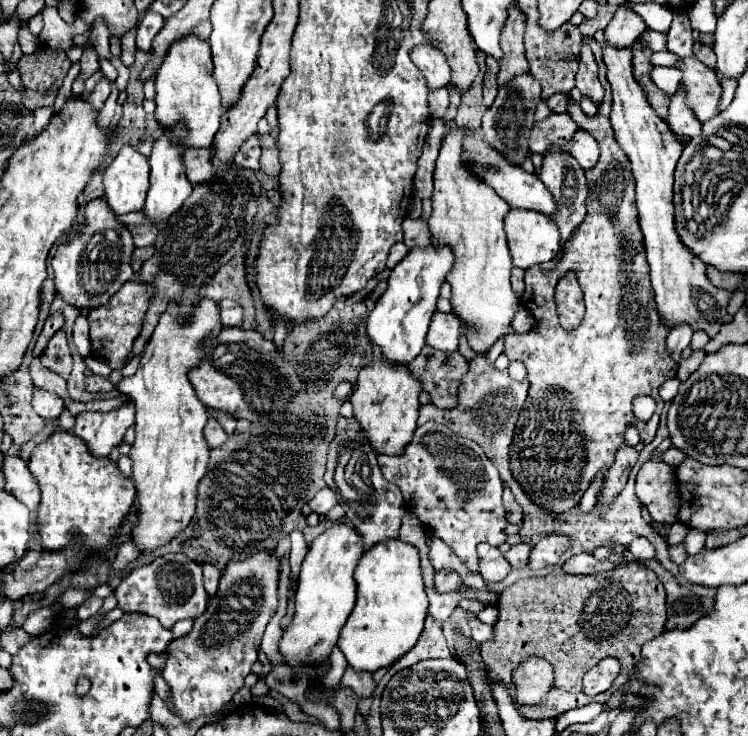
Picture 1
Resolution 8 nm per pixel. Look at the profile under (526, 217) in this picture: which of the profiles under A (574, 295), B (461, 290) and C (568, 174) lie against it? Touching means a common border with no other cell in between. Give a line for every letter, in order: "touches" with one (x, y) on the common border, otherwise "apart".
A: apart
B: touches (506, 238)
C: touches (560, 241)

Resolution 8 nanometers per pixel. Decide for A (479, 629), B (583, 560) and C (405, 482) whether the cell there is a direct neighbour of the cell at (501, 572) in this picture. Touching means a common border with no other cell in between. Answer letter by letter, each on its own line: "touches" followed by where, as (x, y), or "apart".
A: apart
B: apart
C: touches (477, 552)

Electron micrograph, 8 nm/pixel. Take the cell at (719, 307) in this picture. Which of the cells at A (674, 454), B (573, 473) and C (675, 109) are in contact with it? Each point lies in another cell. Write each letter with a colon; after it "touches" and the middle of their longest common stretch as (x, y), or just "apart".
A: apart
B: touches (637, 217)
C: touches (671, 131)

